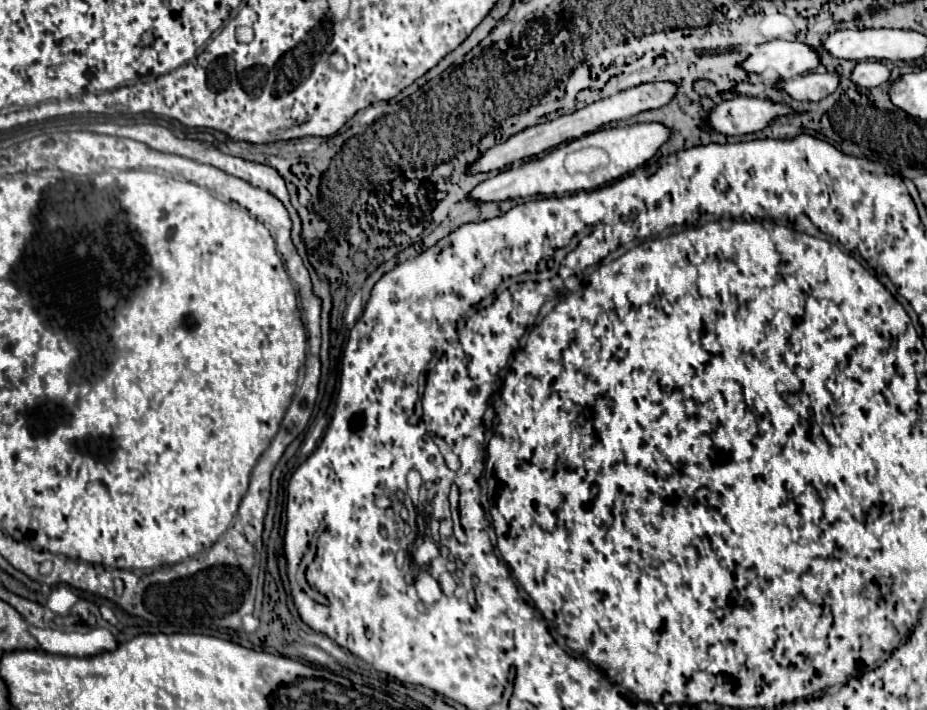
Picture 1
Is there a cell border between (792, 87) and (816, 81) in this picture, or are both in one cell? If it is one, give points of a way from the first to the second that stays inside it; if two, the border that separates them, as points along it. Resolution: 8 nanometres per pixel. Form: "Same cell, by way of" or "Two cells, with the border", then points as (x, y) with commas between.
Same cell, by way of (804, 87)

